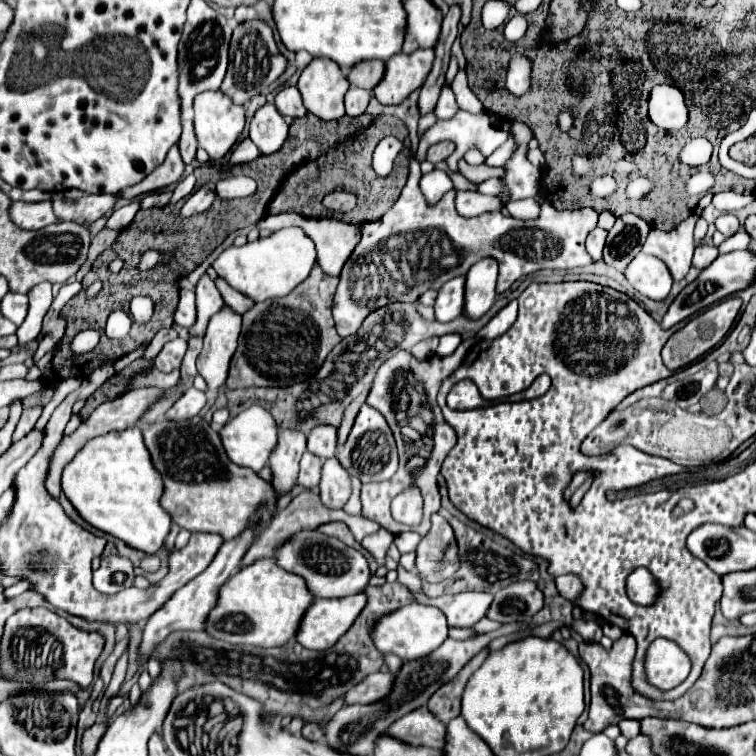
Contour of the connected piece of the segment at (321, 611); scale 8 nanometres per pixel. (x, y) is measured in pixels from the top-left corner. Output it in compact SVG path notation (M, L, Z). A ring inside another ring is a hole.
M365 593L345 599L315 599L309 613L305 613L305 619L301 621L297 641L309 649L333 647L349 631L365 605Z

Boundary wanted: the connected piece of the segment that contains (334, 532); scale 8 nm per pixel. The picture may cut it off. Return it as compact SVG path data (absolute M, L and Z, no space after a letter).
M325 523L319 527L321 533L329 535L329 537L339 537L339 539L345 539L347 543L351 543L355 549L359 549L363 553L363 545L353 537L351 529L345 525L345 523Z

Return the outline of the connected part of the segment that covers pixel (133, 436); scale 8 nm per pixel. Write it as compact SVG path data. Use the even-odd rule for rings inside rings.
M139 427L89 439L65 467L61 487L79 515L99 531L105 531L147 555L153 555L163 547L171 529L171 515L161 507L163 479L151 461Z

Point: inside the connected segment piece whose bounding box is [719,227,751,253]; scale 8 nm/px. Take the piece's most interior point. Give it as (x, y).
(740, 240)

